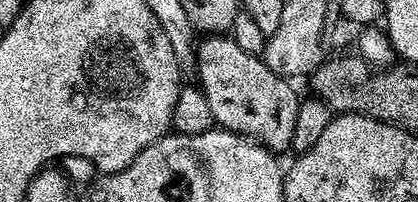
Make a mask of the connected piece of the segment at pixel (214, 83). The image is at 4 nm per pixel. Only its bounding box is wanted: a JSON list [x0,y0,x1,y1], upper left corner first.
[196,33,300,153]

